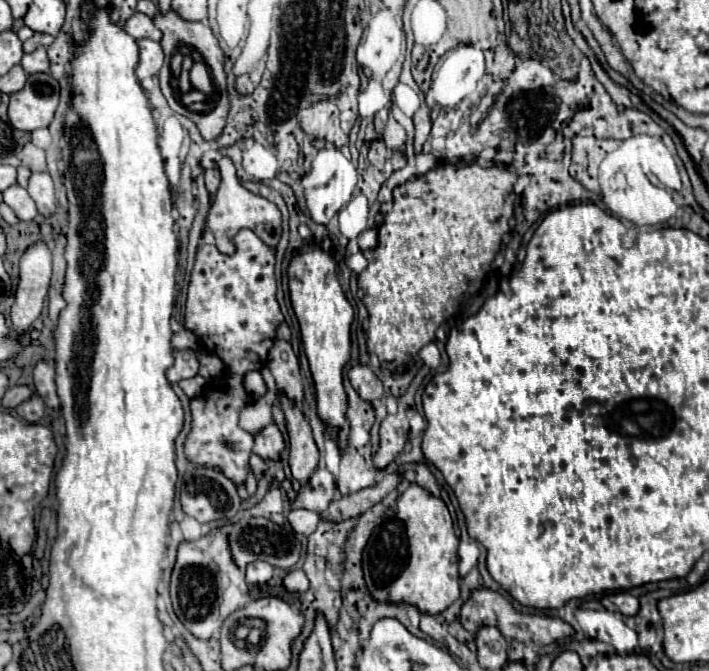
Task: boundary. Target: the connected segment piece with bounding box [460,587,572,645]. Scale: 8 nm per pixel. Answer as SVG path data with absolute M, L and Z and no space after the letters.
M478 587L470 593L468 601L462 605L460 611L460 623L464 625L466 631L470 633L478 633L480 627L492 625L498 627L500 633L506 639L516 639L516 641L534 641L536 645L548 645L560 637L566 637L572 633L572 627L568 623L564 623L558 617L548 617L548 615L532 615L532 613L520 613L512 607L512 603L500 595L498 591L486 589L486 587Z

